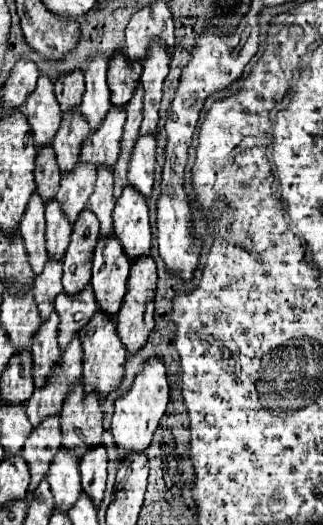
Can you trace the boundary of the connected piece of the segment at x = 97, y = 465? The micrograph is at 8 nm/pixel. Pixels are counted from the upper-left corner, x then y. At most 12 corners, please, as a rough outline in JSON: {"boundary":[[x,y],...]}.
{"boundary":[[91,447],[81,457],[83,491],[101,503],[107,451]]}

